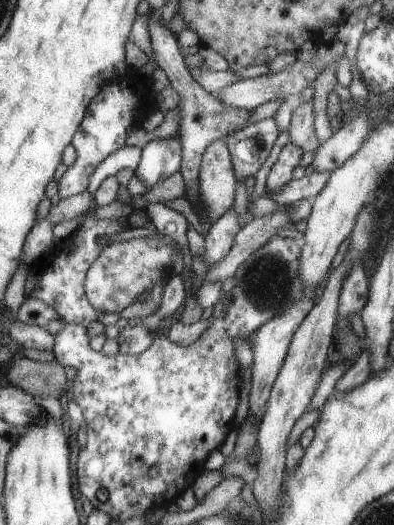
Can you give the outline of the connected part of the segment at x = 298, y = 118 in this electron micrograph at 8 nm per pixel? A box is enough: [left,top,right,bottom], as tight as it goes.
[287,100,319,152]

